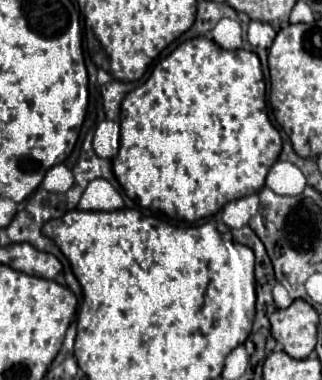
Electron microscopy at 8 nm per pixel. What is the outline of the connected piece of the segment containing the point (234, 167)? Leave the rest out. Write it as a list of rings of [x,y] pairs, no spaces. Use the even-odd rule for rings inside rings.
[[[198,36],[198,38],[182,42],[170,56],[166,56],[164,60],[160,60],[156,64],[156,68],[152,70],[152,76],[142,86],[132,90],[122,100],[120,128],[122,128],[120,130],[120,150],[118,150],[118,156],[112,160],[112,170],[114,170],[116,180],[124,188],[126,196],[132,198],[142,208],[148,208],[152,212],[162,212],[164,216],[168,216],[172,220],[184,220],[184,222],[194,222],[198,218],[212,216],[218,210],[222,210],[230,200],[238,200],[238,198],[260,192],[270,166],[278,160],[280,150],[282,150],[282,138],[280,138],[278,130],[274,130],[274,126],[270,124],[270,118],[266,112],[266,84],[264,84],[262,66],[260,66],[258,56],[254,52],[248,52],[242,48],[240,50],[224,50],[206,36]]]

